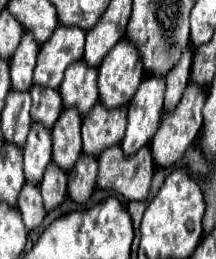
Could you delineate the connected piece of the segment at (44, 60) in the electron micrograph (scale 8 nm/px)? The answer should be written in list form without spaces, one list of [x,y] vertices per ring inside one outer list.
[[[55,28],[53,36],[41,44],[37,66],[35,66],[35,84],[41,88],[57,90],[63,82],[63,72],[69,64],[83,58],[85,32],[79,28]]]

